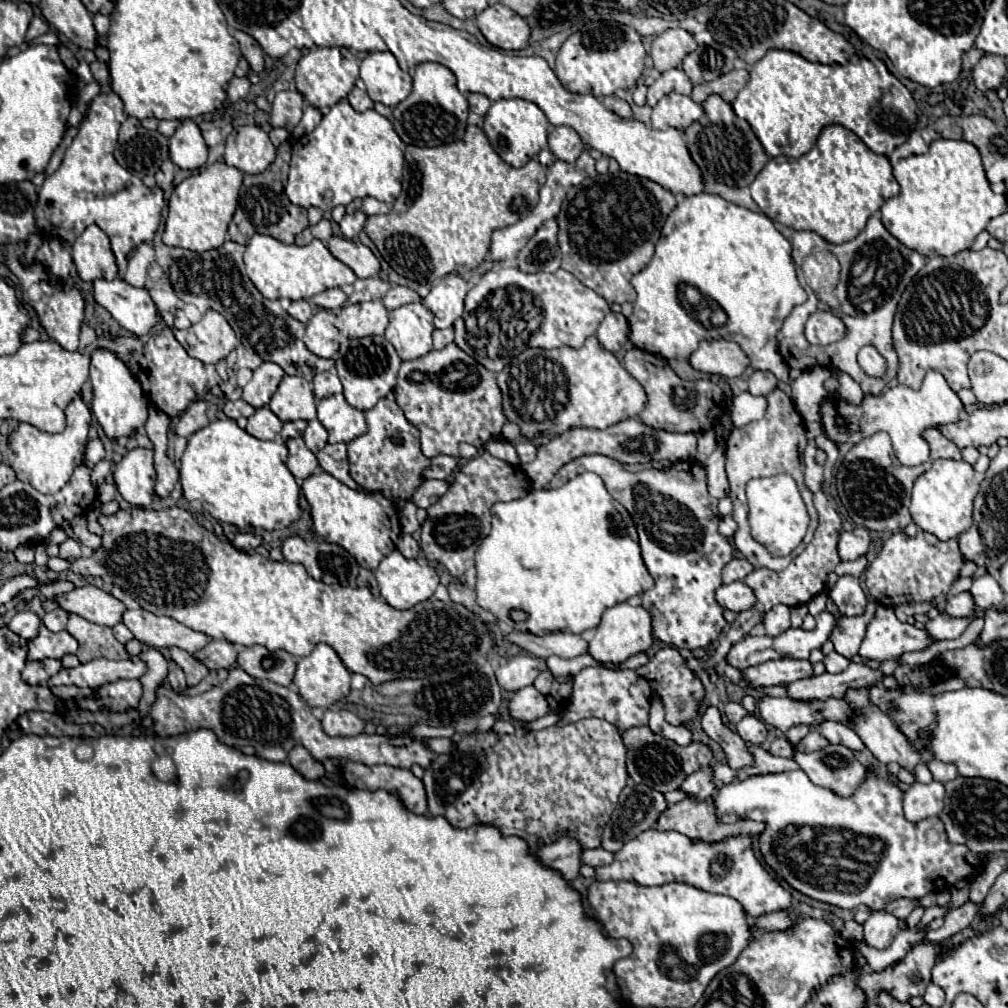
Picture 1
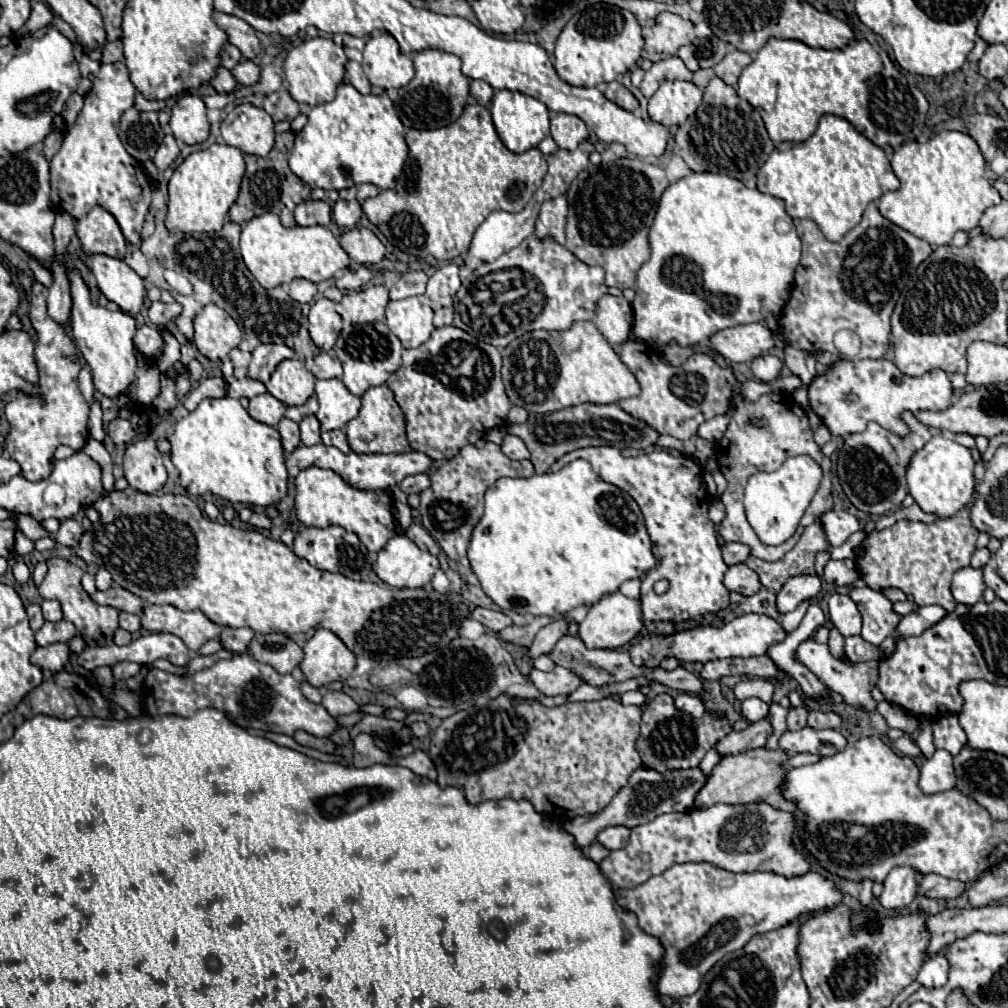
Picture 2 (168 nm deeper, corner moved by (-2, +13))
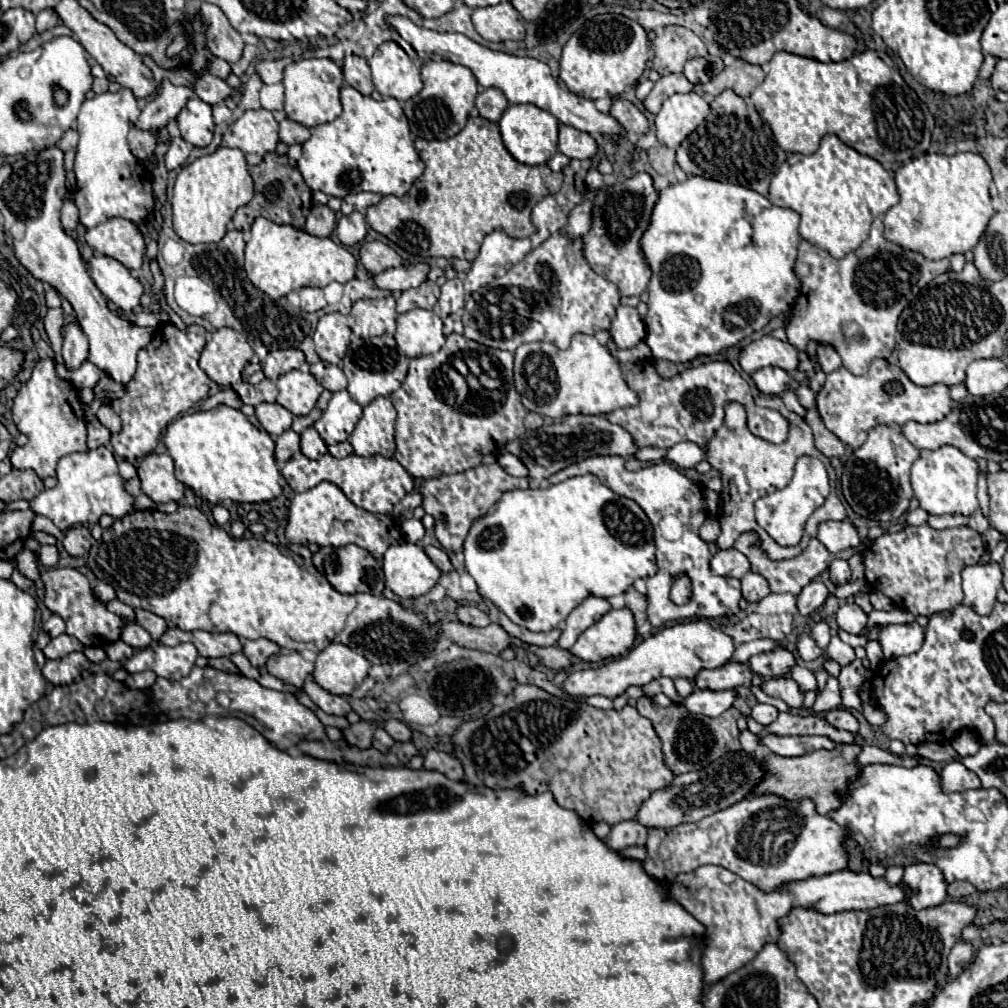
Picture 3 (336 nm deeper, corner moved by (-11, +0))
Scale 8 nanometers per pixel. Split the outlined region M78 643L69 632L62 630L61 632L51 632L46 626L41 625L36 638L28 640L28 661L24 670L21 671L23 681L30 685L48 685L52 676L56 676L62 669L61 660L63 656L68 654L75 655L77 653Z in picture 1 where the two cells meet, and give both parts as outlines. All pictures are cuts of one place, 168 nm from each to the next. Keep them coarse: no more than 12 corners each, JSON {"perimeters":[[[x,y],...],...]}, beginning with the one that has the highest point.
{"perimeters":[[[41,625],[28,640],[28,661],[62,659],[77,653],[69,632]],[[60,659],[27,661],[21,671],[30,685],[48,685]]]}

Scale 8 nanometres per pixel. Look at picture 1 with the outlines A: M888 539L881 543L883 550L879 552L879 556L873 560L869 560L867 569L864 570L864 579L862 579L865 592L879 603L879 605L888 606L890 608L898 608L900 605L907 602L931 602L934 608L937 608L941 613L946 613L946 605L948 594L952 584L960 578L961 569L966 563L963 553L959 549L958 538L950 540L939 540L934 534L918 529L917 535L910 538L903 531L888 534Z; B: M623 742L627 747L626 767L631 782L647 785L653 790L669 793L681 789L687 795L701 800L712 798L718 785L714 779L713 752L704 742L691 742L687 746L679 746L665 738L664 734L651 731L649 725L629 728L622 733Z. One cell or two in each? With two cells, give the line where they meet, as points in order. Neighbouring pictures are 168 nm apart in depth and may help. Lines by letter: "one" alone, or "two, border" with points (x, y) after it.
A: one
B: two, border (710, 764), (706, 763), (693, 771), (682, 782), (680, 788)

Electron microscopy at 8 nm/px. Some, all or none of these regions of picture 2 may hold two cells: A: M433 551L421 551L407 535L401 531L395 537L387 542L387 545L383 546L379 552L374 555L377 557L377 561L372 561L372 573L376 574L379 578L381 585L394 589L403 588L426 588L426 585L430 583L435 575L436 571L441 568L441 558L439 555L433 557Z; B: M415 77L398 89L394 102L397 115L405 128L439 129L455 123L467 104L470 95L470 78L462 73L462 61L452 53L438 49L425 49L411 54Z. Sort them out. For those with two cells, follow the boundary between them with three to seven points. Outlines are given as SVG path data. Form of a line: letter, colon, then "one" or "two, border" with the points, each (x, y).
A: one
B: one

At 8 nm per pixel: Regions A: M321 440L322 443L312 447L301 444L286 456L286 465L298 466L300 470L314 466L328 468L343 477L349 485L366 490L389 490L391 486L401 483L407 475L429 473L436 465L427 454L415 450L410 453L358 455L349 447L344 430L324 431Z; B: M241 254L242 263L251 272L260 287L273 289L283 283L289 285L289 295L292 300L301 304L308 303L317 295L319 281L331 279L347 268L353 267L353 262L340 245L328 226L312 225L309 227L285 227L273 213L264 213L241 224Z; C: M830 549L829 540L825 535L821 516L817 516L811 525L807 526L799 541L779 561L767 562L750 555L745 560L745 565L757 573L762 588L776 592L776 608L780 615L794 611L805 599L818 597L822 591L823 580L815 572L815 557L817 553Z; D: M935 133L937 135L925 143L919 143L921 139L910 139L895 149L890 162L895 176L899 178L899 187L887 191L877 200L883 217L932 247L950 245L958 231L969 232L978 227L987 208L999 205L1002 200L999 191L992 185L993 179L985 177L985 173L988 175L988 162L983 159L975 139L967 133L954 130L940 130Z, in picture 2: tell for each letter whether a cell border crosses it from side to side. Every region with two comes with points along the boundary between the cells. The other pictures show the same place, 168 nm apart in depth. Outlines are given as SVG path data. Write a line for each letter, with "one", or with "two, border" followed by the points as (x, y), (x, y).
A: two, border (322, 443), (334, 446), (343, 453), (351, 452)
B: two, border (290, 282), (294, 278), (300, 277), (314, 283)
C: two, border (816, 574), (797, 574), (791, 576), (776, 592)
D: one

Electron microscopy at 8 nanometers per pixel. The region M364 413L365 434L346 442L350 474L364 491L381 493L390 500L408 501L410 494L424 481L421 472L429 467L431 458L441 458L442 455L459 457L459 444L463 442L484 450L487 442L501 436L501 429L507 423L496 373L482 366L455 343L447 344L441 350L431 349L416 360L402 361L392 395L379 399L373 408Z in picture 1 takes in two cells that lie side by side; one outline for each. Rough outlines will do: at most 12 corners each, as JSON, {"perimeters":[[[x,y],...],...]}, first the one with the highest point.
{"perimeters":[[[455,343],[402,361],[392,396],[428,459],[507,423],[496,373]],[[392,395],[346,442],[351,477],[408,501],[430,459]]]}

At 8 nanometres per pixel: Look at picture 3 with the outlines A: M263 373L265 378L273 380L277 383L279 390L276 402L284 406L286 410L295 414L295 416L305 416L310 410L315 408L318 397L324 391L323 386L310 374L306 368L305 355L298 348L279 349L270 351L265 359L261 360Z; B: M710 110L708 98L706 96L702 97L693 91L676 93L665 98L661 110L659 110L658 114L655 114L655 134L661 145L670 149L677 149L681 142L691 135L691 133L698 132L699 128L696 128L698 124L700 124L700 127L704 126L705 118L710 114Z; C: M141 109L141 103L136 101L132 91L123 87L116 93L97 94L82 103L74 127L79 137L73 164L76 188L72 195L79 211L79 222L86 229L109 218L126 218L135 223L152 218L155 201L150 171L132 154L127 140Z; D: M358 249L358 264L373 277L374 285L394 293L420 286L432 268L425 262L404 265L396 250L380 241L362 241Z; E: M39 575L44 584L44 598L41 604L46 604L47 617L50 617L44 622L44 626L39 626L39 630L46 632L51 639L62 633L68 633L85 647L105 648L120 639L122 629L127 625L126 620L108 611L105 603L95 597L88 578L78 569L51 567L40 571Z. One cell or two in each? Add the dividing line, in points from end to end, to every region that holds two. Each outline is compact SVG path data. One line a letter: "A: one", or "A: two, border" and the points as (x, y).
A: two, border (303, 369), (291, 369), (283, 373), (277, 381)
B: one
C: one
D: two, border (403, 264), (388, 267), (372, 276)
E: two, border (48, 614), (53, 612), (63, 620), (65, 632)

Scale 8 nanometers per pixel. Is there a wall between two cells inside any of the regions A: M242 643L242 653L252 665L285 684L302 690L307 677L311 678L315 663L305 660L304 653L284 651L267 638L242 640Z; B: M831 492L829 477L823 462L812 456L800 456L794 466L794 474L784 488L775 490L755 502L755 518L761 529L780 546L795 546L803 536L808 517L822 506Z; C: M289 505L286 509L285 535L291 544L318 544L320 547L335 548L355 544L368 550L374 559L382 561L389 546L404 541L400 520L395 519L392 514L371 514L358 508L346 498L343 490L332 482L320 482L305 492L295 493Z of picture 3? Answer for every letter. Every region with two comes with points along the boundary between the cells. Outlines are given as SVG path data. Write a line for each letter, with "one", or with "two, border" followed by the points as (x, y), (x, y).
A: two, border (283, 651), (273, 654), (266, 661), (264, 670)
B: one
C: one

